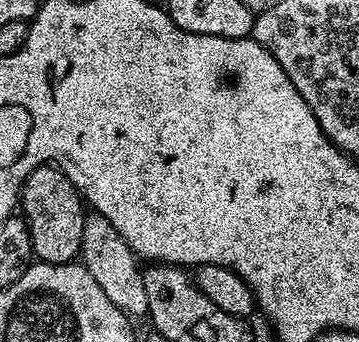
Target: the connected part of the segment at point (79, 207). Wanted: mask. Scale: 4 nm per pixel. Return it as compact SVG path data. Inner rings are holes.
M48 162L39 164L24 179L18 204L21 209L24 207L22 215L28 224L32 255L39 263L71 264L79 257L86 204L63 170Z

